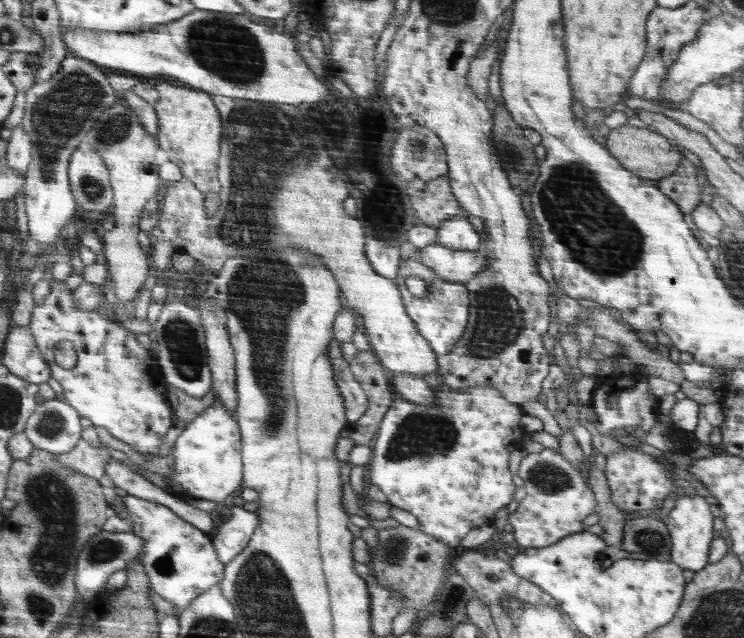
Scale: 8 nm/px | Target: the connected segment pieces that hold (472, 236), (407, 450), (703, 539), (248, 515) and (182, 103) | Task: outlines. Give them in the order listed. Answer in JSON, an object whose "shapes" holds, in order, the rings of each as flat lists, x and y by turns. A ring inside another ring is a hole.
{"shapes":[[[452,217,436,228,436,242,452,250,478,251,478,232,467,217]],[[442,385,435,390,435,395,436,407,419,406,418,403,412,403,408,399,397,400,391,403,390,409,386,412,373,440,374,448,372,448,371,456,373,461,370,468,370,480,367,482,368,485,376,484,393,506,407,510,414,515,418,519,418,529,420,531,430,536,439,537,440,541,444,541,444,543,455,548,460,545,460,541,472,528,479,528,484,526,484,524,493,525,496,512,514,500,514,492,516,492,517,486,514,486,512,472,508,470,508,458,510,458,512,450,524,449,525,428,520,426,522,410,515,403,510,404,510,402,507,402,508,400,500,394,500,390,494,390,492,386,474,386,471,389,455,390,447,385]],[[689,494,676,500,674,508,667,516,666,526,671,536,672,549,669,556,674,564,692,572,698,572,706,568,710,558,710,542,714,538,714,526,712,526,712,514,704,498]],[[238,502,224,504,230,509,229,518,217,527,211,540,218,559,225,565,246,549,252,533,258,528,258,514,246,511]],[[160,82,155,88,160,92,160,99,154,105,160,120,161,148,200,190,219,193,222,189,219,158,222,154,224,126,222,116,216,112,218,108,214,100,210,100,207,92,192,86,188,88]]]}

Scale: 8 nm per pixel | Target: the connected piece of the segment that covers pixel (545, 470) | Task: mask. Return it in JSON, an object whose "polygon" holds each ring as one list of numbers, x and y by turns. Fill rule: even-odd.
{"polygon":[[554,449,528,453,522,458,516,476,526,490,526,496,519,502,512,516,508,517,508,523,512,525,516,542,525,549,545,548,582,532,582,522,586,516,596,512,596,498,586,486,586,478]]}

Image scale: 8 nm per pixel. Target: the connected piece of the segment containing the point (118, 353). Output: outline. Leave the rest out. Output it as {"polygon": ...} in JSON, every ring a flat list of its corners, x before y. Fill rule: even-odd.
{"polygon":[[54,280,52,295,43,306,36,306,29,327,37,339,38,347,52,366,53,377,63,384,66,400,79,411,82,417,90,419,95,426,103,426,114,437,126,442,132,448,136,448,142,454,156,456,162,450,168,432,178,422,175,410,170,406,168,400,171,395,170,384,158,371,159,369,154,369,151,350,142,348,142,344,134,332,123,328,122,323,118,324,118,322,102,318,97,310,79,310,75,306,72,294,74,294,74,290,68,287,64,281],[64,341,71,341,74,344,78,354,79,367,66,369,56,362,56,349,60,342]]}

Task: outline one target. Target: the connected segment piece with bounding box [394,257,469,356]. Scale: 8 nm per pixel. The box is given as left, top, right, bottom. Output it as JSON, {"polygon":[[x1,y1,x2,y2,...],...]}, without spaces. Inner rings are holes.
{"polygon":[[416,257,404,259,406,261,401,261,394,282,398,284,402,291,403,304,406,307,407,314,415,321,419,334,428,340,437,356,449,354,466,331,469,320,467,289,464,287,464,283,449,282,447,279,439,278,436,271,425,266],[408,277,417,277,427,283,428,290,424,296,418,298,409,292,405,285]]}

